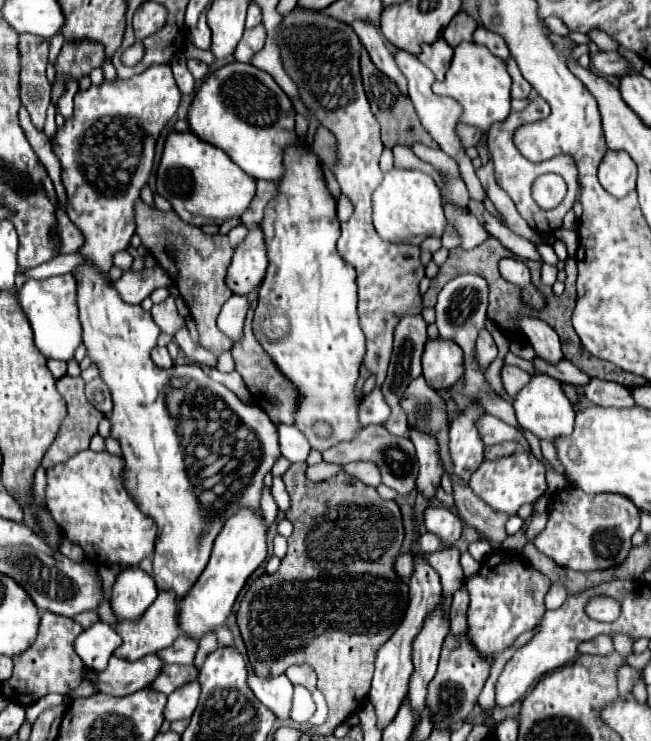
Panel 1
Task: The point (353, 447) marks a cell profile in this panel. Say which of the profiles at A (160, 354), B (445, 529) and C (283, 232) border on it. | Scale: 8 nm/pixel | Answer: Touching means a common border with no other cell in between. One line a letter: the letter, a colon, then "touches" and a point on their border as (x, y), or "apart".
A: apart
B: apart
C: touches (344, 441)

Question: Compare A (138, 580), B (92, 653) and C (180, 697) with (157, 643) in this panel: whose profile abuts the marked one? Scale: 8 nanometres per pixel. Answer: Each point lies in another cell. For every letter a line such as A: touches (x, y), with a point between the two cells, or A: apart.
A: touches (143, 612)
B: touches (120, 638)
C: apart

